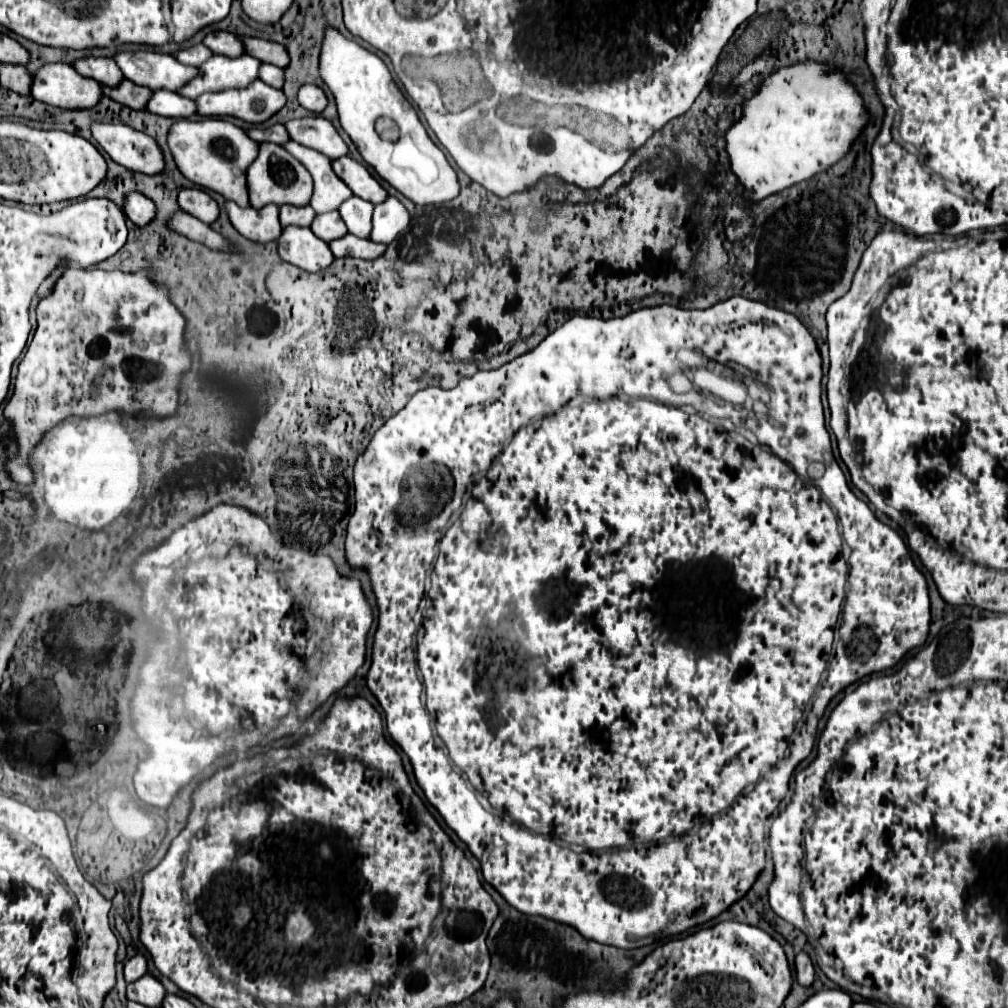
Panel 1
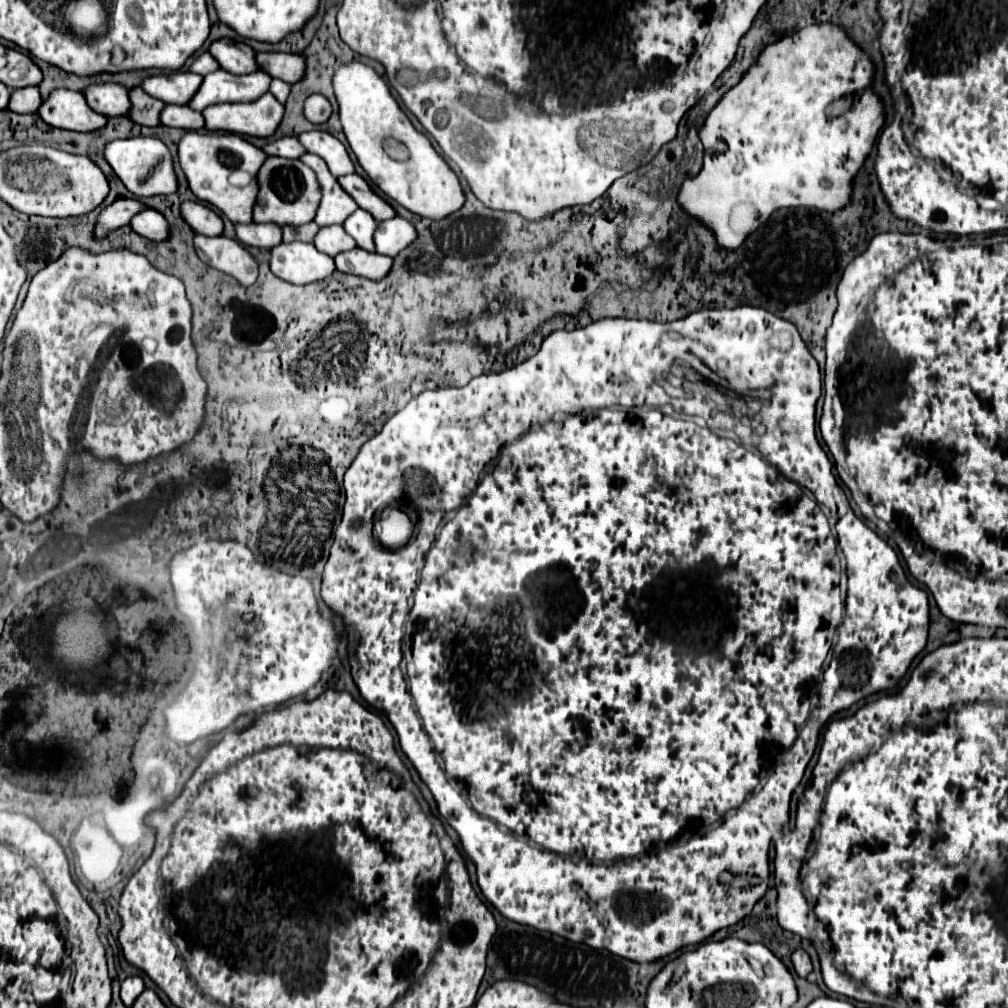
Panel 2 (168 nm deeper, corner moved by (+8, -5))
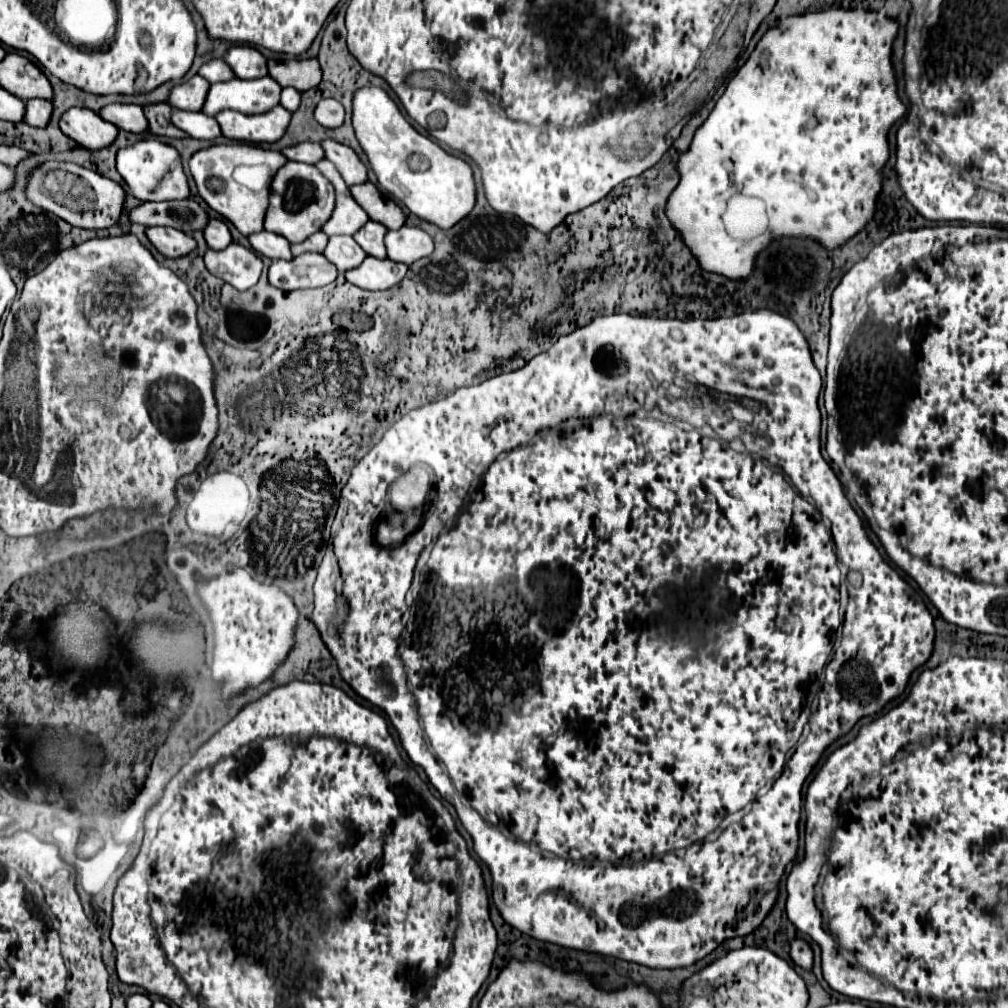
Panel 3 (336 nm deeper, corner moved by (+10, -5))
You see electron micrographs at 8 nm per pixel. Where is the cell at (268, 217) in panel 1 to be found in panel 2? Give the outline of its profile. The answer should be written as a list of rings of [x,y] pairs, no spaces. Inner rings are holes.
[[[249,223],[249,225],[235,225],[237,239],[245,245],[259,247],[259,249],[273,249],[281,243],[281,227],[275,223]]]

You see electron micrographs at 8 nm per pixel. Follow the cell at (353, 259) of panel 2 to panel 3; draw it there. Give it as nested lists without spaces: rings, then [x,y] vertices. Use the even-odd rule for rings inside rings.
[[[365,257],[365,261],[357,269],[345,271],[345,279],[361,289],[379,291],[399,283],[405,277],[405,273],[407,273],[405,263],[393,263],[391,259]]]

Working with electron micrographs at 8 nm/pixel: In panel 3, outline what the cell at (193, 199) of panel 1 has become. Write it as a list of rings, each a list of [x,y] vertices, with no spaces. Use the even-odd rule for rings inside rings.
[[[209,219],[207,227],[203,229],[203,235],[211,249],[225,249],[231,243],[231,233],[227,225],[219,219]]]

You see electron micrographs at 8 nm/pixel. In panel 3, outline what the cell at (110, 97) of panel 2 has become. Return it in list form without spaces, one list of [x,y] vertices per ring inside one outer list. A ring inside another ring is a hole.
[[[111,103],[101,107],[99,117],[113,123],[119,129],[131,131],[131,133],[143,133],[147,131],[147,119],[143,115],[143,109],[139,105],[127,105],[127,103]]]

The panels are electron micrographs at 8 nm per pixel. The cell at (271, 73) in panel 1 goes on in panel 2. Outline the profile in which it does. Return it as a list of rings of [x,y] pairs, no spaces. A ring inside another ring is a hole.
[[[273,79],[269,91],[275,95],[275,99],[277,99],[279,103],[285,103],[287,97],[289,97],[289,93],[291,93],[291,85],[285,83],[285,81],[277,81],[277,79]]]

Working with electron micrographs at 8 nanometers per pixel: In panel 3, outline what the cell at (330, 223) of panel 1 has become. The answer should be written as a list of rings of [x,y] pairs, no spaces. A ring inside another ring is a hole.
[[[349,235],[329,237],[329,243],[327,243],[323,255],[339,269],[339,273],[357,267],[367,257],[365,251]]]

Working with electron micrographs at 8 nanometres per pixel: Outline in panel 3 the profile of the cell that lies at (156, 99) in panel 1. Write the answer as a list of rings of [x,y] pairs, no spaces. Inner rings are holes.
[[[175,109],[173,111],[173,125],[179,127],[181,131],[185,131],[189,137],[195,139],[215,139],[221,135],[221,129],[217,125],[217,121],[213,117],[207,117],[201,111],[181,111]]]

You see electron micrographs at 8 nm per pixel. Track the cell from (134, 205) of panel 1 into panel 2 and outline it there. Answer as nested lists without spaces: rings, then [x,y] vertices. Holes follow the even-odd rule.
[[[145,209],[143,213],[135,215],[131,221],[131,229],[135,233],[139,233],[141,237],[145,237],[149,241],[157,241],[157,243],[167,241],[171,237],[171,225],[155,209]]]

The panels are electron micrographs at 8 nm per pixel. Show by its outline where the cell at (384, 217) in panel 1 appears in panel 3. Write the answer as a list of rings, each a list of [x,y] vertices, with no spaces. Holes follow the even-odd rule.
[[[403,225],[397,231],[387,231],[385,247],[391,261],[409,265],[421,257],[427,257],[433,251],[433,239],[419,227]]]

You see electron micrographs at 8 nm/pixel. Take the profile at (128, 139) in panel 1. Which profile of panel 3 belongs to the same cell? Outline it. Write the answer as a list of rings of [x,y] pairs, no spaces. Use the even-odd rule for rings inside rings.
[[[141,139],[133,145],[119,149],[117,171],[123,177],[123,181],[129,185],[131,193],[141,201],[171,201],[171,199],[189,197],[189,185],[177,149],[157,139]]]

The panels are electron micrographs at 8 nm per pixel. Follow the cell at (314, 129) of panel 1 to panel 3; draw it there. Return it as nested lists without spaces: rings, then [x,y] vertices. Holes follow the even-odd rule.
[[[333,139],[321,141],[321,147],[325,151],[325,157],[337,167],[337,171],[341,173],[341,177],[345,179],[347,185],[357,185],[357,183],[367,181],[367,169],[351,147],[337,143]]]

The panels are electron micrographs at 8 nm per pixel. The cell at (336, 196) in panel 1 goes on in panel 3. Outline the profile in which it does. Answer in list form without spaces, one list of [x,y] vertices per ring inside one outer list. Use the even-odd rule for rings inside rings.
[[[321,159],[321,161],[317,161],[315,167],[335,187],[335,209],[333,209],[333,215],[329,217],[329,221],[323,225],[323,231],[327,235],[353,235],[357,229],[361,229],[365,225],[365,221],[369,221],[367,213],[351,197],[349,187],[345,185],[343,177],[339,175],[339,171],[335,169],[335,165],[331,161]]]

